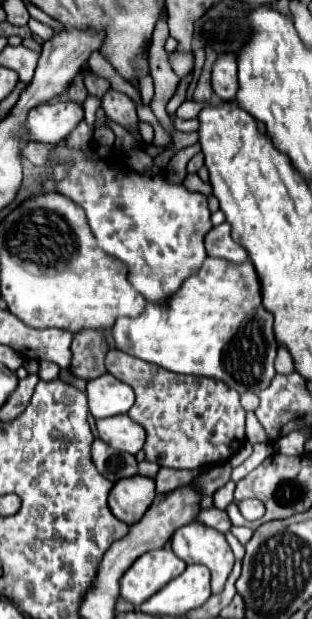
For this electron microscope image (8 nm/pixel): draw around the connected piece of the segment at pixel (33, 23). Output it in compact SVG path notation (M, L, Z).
M30 17L30 21L28 21L28 27L30 27L30 31L32 31L34 35L42 37L44 41L48 41L48 39L54 35L54 33L52 33L52 29L50 29L48 25L44 25L44 23L40 23L40 21L32 19L32 17Z

